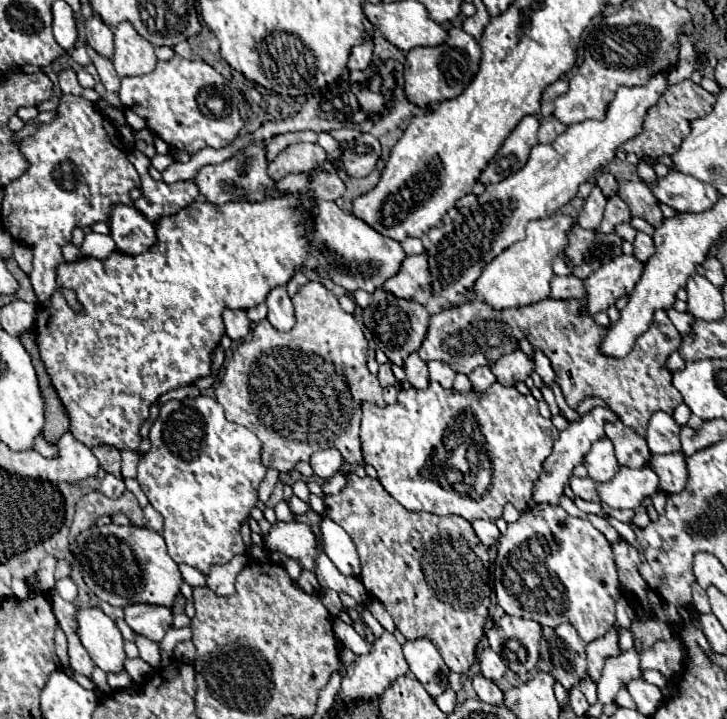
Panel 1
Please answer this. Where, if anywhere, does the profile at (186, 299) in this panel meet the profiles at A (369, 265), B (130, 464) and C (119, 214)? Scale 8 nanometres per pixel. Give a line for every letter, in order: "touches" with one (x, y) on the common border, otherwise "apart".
A: touches (310, 232)
B: touches (130, 449)
C: touches (143, 251)

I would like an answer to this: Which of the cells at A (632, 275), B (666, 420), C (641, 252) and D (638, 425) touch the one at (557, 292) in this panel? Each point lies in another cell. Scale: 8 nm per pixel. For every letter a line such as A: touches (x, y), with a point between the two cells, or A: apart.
A: touches (583, 288)
B: apart
C: apart
D: touches (566, 299)

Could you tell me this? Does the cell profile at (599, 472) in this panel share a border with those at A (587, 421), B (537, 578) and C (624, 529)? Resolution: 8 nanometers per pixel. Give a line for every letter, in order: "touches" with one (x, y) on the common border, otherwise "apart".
A: touches (590, 448)
B: apart
C: apart

